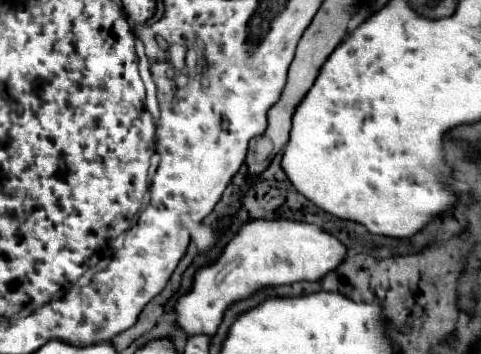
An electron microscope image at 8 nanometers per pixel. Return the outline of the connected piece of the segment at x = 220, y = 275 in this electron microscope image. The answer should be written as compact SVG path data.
M250 219L246 221L238 233L228 241L228 245L222 249L222 253L204 267L198 267L194 273L194 281L188 293L180 295L174 303L176 323L178 327L188 335L214 335L216 327L222 321L222 315L228 305L232 305L238 299L246 299L254 291L262 287L276 287L276 285L290 285L294 281L320 281L326 273L334 271L338 265L344 263L348 257L346 245L326 229L310 223L300 221L288 221L288 219Z

